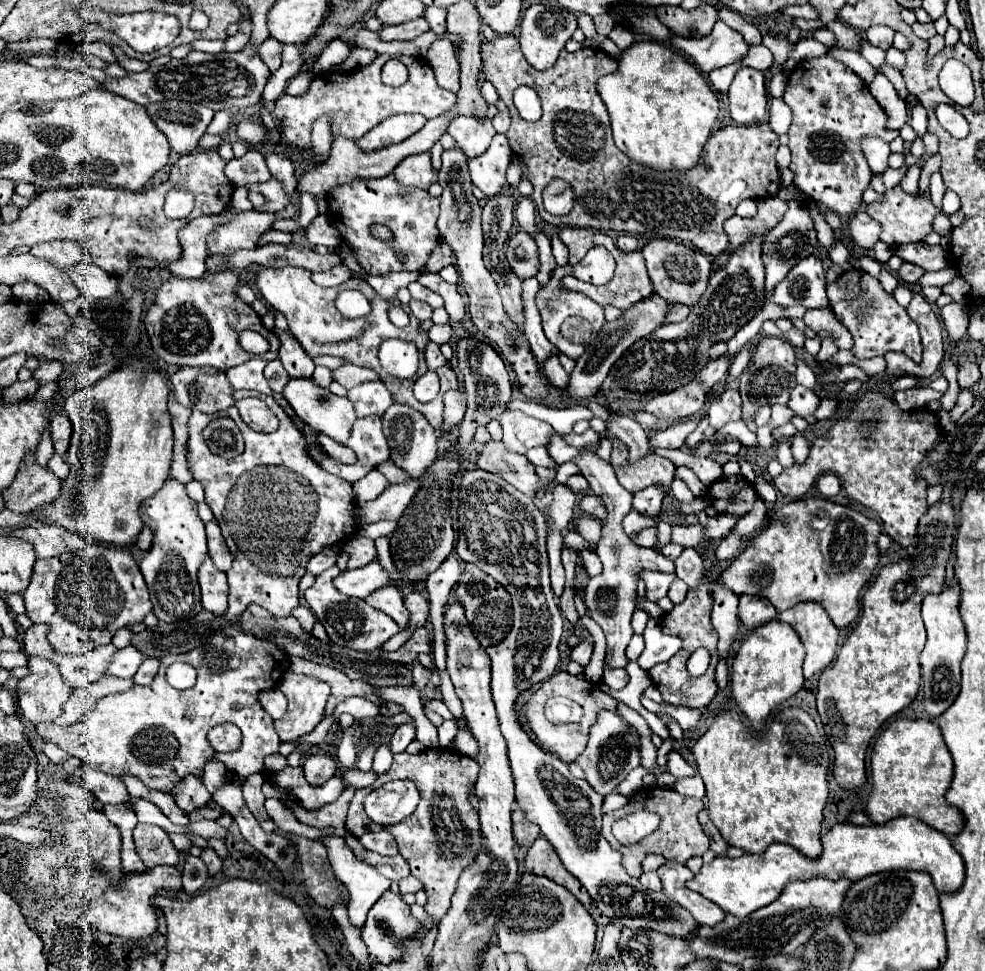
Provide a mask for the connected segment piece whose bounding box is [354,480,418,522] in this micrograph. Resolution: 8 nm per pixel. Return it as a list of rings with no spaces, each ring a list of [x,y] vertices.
[[[418,482],[408,484],[388,484],[388,488],[372,502],[360,502],[354,510],[358,522],[378,522],[378,520],[398,520],[406,506],[410,504]]]

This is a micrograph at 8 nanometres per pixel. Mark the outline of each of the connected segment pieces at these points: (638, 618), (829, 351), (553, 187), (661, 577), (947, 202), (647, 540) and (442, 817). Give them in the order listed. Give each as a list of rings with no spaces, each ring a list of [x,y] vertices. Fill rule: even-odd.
[[[636,608],[634,616],[632,616],[632,628],[634,628],[634,632],[642,634],[644,628],[646,628],[646,622],[648,622],[648,614],[642,608]]]
[[[828,336],[821,343],[821,348],[816,356],[817,362],[825,362],[834,356],[838,352],[837,346],[834,344],[834,338],[832,336]]]
[[[554,178],[542,192],[542,198],[544,198],[544,210],[554,216],[566,216],[574,208],[574,190],[562,178]]]
[[[644,570],[642,576],[646,580],[646,598],[650,602],[658,602],[660,598],[664,598],[668,592],[668,586],[676,578],[676,574],[662,574],[662,572],[652,572],[652,570],[650,572]]]
[[[946,190],[946,192],[944,192],[942,210],[944,210],[946,214],[954,214],[954,212],[960,210],[960,198],[958,198],[956,192],[952,192],[952,190]]]
[[[656,526],[642,530],[638,534],[638,538],[636,538],[638,546],[650,546],[652,548],[652,546],[656,546],[656,542],[658,542],[658,530],[656,530]]]
[[[428,748],[420,754],[396,754],[392,768],[378,776],[378,780],[366,788],[374,790],[390,780],[412,780],[420,790],[420,806],[416,812],[390,826],[388,830],[398,842],[398,848],[406,862],[410,864],[412,876],[416,876],[428,894],[424,910],[440,922],[450,910],[450,898],[456,890],[458,876],[466,866],[474,862],[484,844],[484,834],[480,830],[478,812],[472,808],[470,790],[478,778],[480,766],[476,760],[462,756],[460,752],[448,748]]]

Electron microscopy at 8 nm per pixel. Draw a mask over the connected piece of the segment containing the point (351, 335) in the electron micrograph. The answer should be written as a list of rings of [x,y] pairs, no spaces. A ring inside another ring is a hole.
[[[284,266],[282,270],[268,270],[268,268],[258,268],[258,272],[254,274],[256,280],[256,288],[260,292],[260,296],[266,300],[266,304],[278,312],[282,312],[288,320],[290,332],[294,334],[294,338],[302,344],[302,348],[312,356],[340,356],[346,358],[350,364],[356,366],[364,366],[370,368],[374,372],[378,372],[382,376],[382,380],[386,382],[386,372],[382,370],[380,362],[378,362],[378,346],[386,340],[386,338],[400,338],[400,340],[408,340],[414,342],[420,350],[420,354],[424,352],[424,346],[428,342],[426,332],[420,332],[418,326],[420,322],[414,318],[412,310],[408,306],[404,306],[402,302],[386,302],[382,300],[364,280],[360,278],[350,278],[350,282],[344,282],[338,288],[322,288],[318,284],[312,282],[312,272],[306,268],[294,268],[294,266]],[[340,290],[360,290],[372,304],[372,312],[364,318],[356,318],[356,320],[346,320],[342,318],[342,314],[334,308],[334,298],[338,296]],[[392,306],[400,306],[404,312],[408,312],[410,316],[410,324],[406,328],[396,328],[390,318],[388,318],[388,310]]]

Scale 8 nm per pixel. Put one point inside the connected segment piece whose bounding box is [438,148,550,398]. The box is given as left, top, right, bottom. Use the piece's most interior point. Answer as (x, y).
(459, 222)

